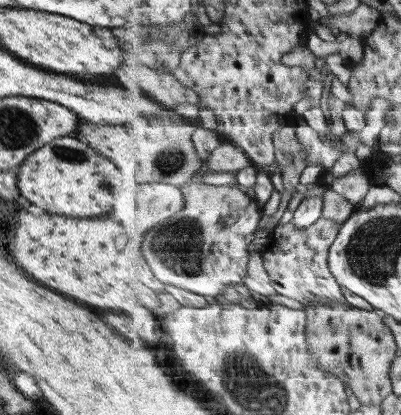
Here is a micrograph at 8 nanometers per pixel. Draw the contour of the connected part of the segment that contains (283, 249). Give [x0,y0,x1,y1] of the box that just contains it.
[262,216,346,306]

